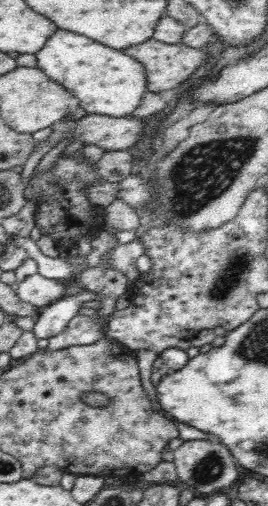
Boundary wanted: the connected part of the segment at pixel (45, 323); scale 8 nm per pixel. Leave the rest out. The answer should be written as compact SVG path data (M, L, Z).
M82 289L72 297L60 298L35 316L36 324L33 332L39 339L50 339L62 333L68 327L70 320L80 314L80 310L86 303L97 300L101 300L98 293L86 289Z

